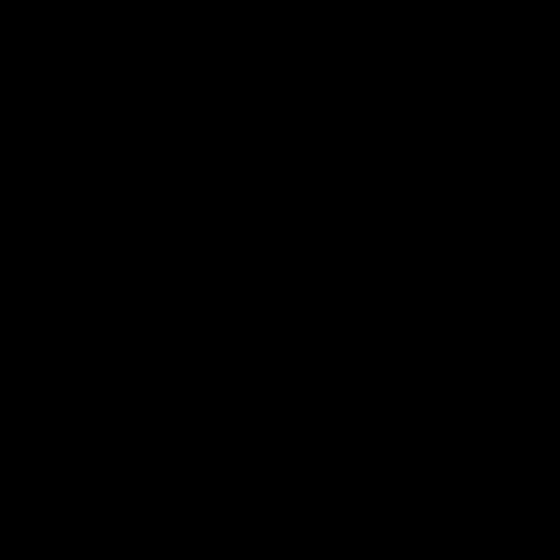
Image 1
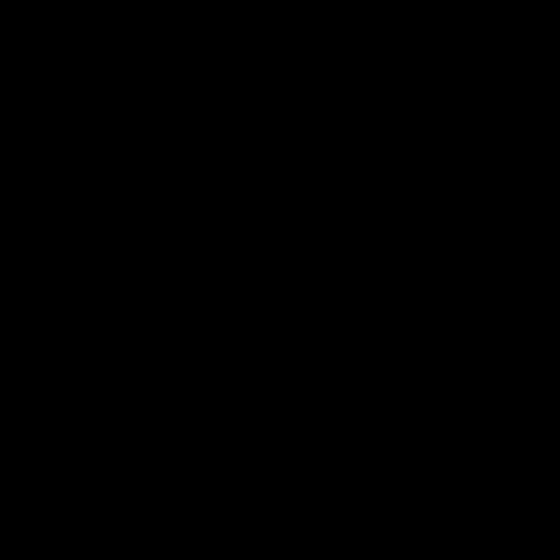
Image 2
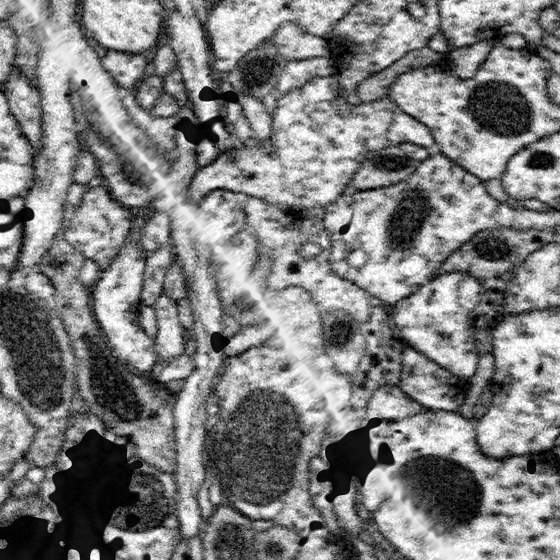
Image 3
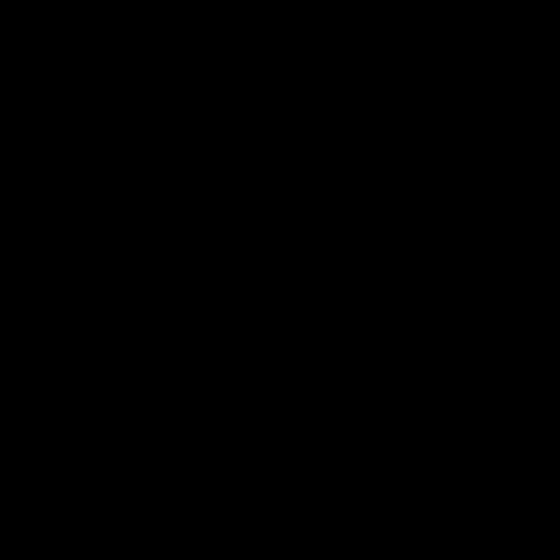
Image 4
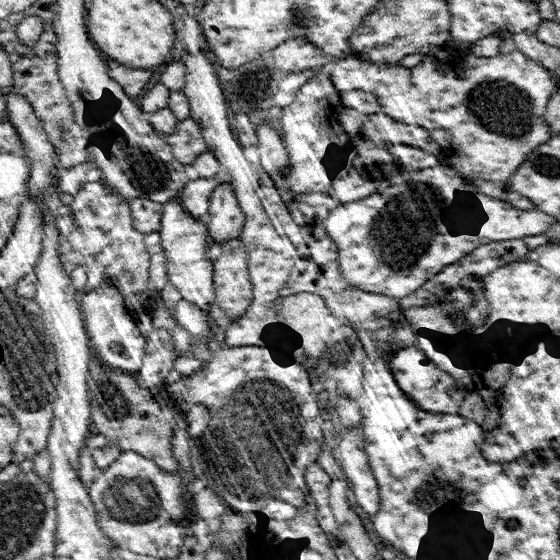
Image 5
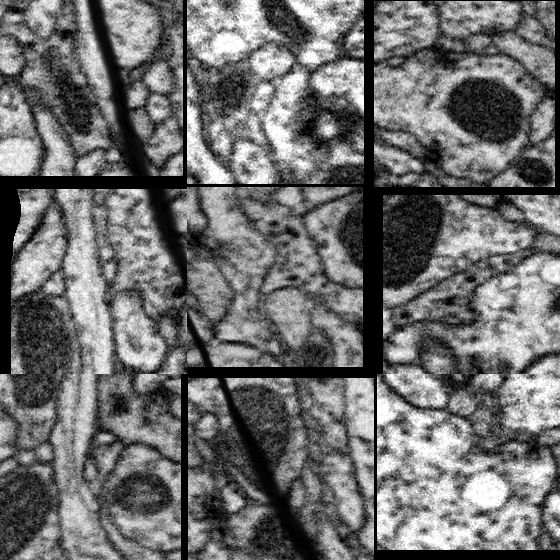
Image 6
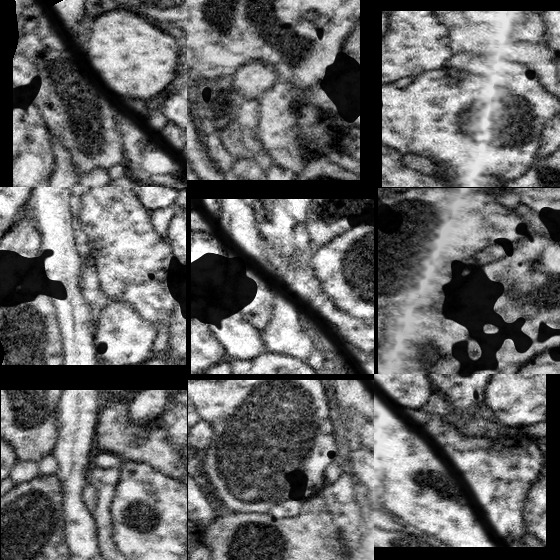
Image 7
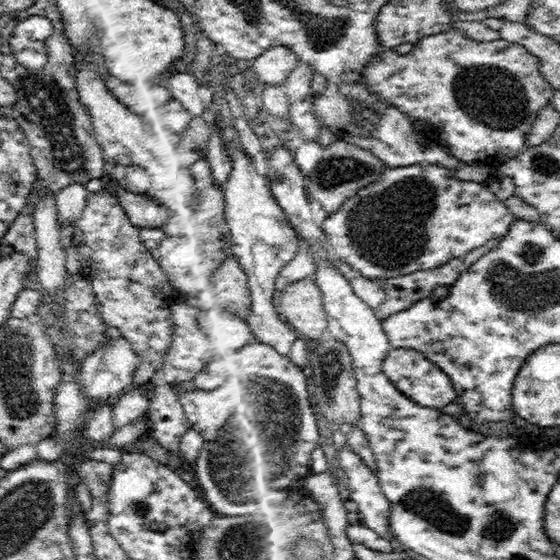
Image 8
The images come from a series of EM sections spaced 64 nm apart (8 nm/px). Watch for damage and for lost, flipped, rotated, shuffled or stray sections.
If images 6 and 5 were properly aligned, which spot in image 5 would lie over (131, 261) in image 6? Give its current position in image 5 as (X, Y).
(99, 267)

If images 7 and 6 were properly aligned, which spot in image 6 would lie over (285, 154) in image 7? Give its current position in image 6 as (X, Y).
(294, 142)

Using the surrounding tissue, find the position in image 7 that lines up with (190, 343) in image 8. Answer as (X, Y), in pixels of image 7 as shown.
(205, 341)

